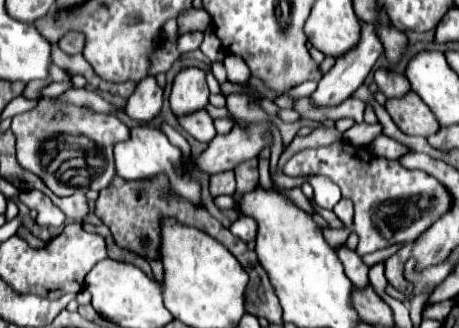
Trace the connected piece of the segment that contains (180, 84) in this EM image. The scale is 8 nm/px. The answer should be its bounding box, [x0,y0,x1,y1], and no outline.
[170,68,210,116]

